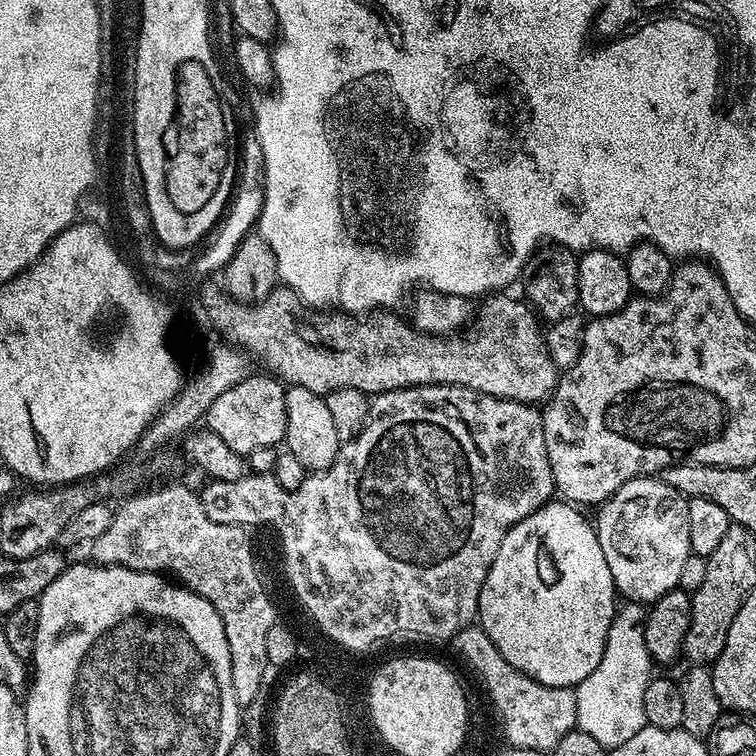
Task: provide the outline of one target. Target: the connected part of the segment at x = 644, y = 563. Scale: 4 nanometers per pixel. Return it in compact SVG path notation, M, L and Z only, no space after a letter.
M650 475L639 476L626 482L599 505L597 512L600 513L597 514L596 520L594 516L596 537L602 546L602 554L606 554L606 566L610 566L617 593L625 601L651 606L658 598L678 587L682 578L682 565L686 563L686 558L692 555L688 501L689 497L674 490L674 486L670 486L662 478Z

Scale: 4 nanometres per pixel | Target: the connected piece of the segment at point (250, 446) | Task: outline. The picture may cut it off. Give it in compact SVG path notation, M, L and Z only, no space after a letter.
M251 374L244 381L238 382L232 389L224 394L212 406L206 415L206 427L230 450L247 454L258 450L262 446L276 448L284 439L286 430L286 404L284 394L285 385L271 375Z

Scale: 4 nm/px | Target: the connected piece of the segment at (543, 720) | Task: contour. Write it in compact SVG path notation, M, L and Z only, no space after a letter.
M469 626L463 628L460 633L454 637L454 645L462 655L468 659L468 664L474 671L480 675L480 680L484 683L484 688L492 697L492 704L500 711L500 720L504 723L504 736L512 748L525 748L534 750L538 754L551 753L556 747L556 743L562 742L566 733L573 731L577 727L576 722L576 693L571 688L555 688L538 683L534 678L522 674L502 654L498 654L498 646L490 642L490 638L479 626Z

